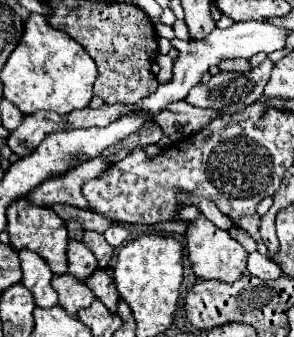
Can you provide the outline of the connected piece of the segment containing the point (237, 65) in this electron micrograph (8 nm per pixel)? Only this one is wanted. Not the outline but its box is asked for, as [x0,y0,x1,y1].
[218,58,252,72]

